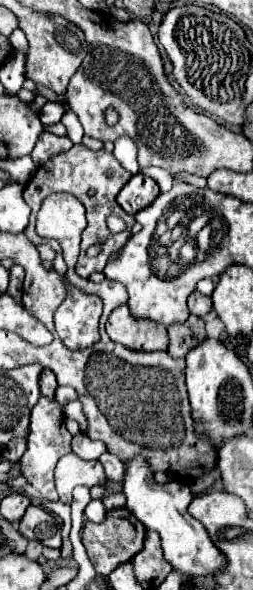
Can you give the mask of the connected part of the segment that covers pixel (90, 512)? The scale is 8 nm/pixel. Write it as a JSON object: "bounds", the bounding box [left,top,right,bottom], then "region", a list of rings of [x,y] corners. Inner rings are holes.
{"bounds":[84,499,106,523],"region":[[[92,499],[88,503],[88,507],[84,509],[84,515],[88,521],[94,521],[94,523],[101,523],[106,517],[106,509],[104,509],[104,503],[100,499]]]}

